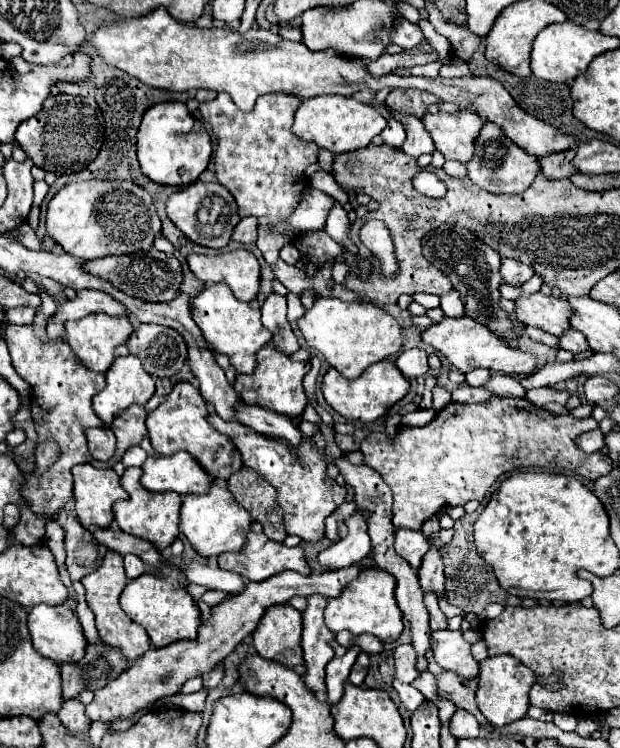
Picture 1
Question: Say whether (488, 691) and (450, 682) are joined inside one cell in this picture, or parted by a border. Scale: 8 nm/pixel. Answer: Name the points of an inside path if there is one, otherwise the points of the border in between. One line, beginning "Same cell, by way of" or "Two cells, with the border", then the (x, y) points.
Two cells, with the border (478, 687), (476, 691), (476, 703), (479, 707), (480, 713), (487, 719), (487, 722), (492, 727), (497, 728)

